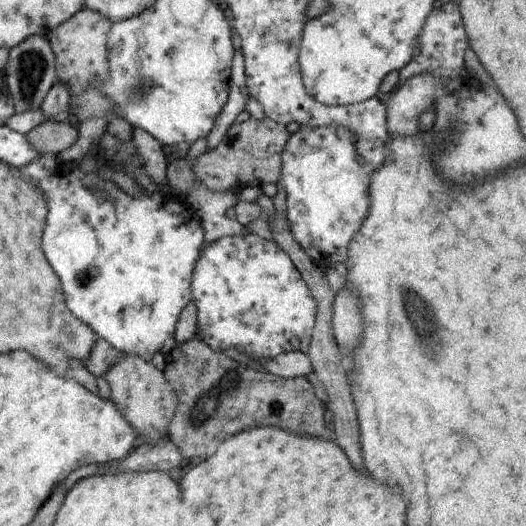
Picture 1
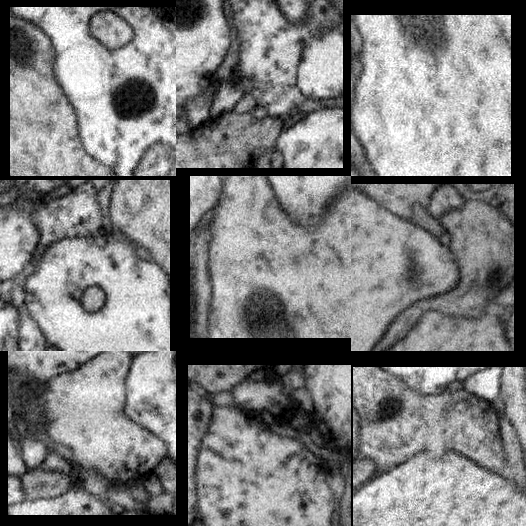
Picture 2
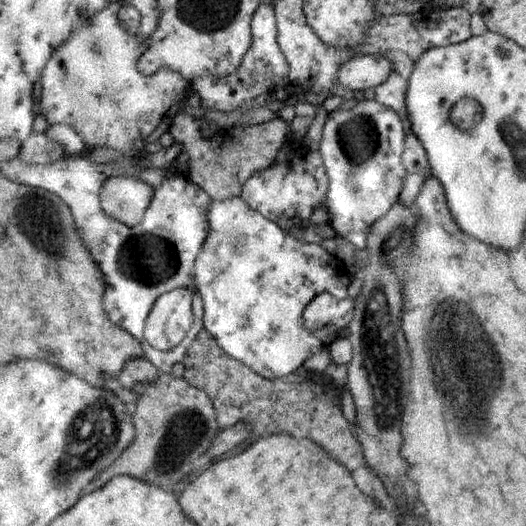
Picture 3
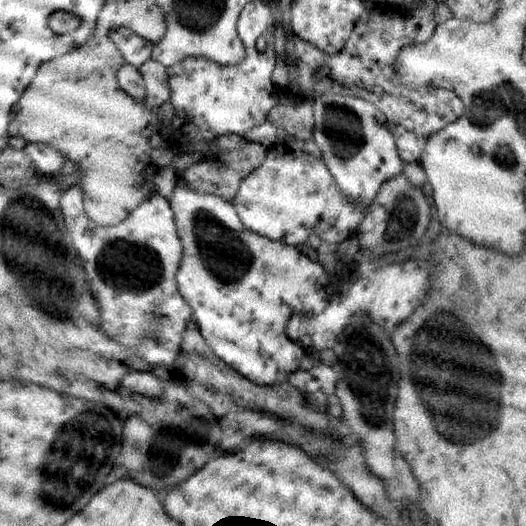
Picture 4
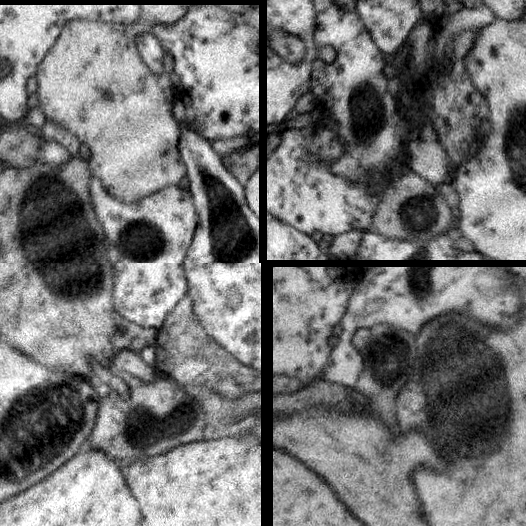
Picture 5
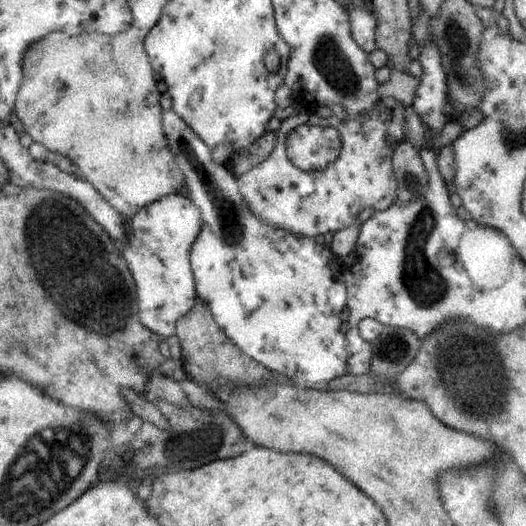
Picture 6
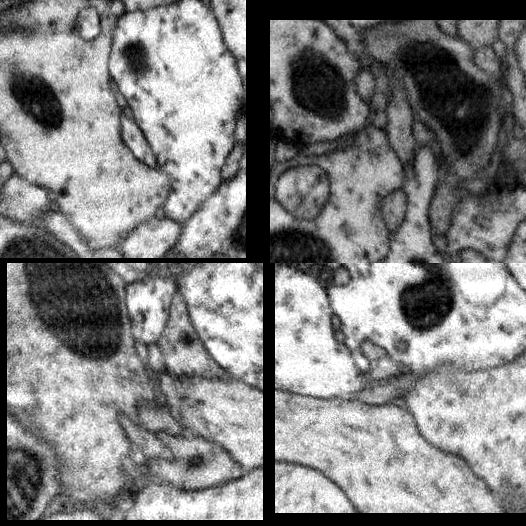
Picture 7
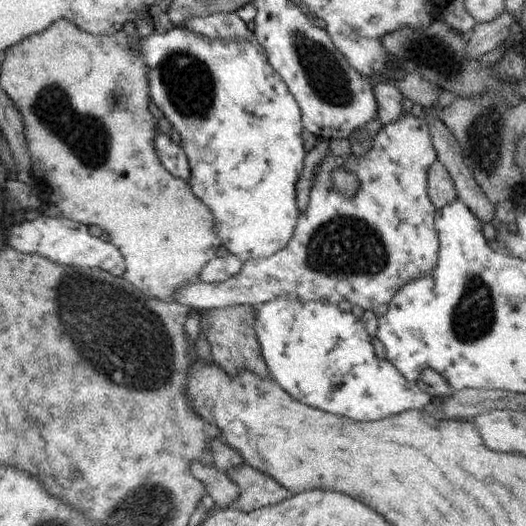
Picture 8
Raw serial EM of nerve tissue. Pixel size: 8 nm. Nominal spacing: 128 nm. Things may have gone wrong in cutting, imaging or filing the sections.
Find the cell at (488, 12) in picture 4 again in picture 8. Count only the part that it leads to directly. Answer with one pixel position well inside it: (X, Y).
(485, 1)

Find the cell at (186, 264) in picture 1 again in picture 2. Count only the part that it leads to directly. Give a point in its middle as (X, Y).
(126, 100)

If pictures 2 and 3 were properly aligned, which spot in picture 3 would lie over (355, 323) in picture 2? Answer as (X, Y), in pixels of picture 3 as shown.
(42, 485)

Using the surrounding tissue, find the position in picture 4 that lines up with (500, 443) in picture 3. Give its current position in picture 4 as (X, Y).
(496, 433)

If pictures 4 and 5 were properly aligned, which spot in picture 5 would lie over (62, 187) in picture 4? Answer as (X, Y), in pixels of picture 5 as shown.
(83, 163)

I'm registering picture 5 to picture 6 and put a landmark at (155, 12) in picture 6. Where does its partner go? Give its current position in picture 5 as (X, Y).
(170, 10)

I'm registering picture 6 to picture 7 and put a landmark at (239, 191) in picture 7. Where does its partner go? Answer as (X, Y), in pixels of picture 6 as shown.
(279, 176)

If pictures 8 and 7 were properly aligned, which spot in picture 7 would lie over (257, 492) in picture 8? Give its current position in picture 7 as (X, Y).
(213, 473)

